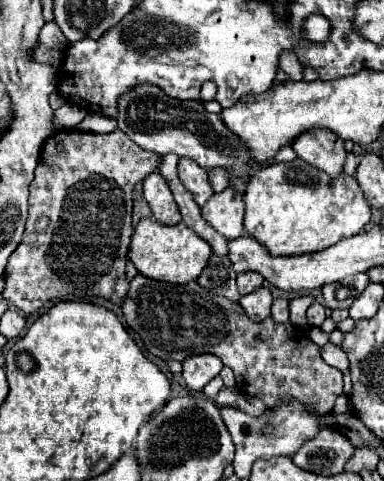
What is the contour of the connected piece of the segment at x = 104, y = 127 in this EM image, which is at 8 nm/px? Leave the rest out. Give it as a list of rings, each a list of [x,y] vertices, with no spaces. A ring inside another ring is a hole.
[[[88,112],[84,122],[78,124],[78,130],[82,130],[82,132],[94,132],[94,134],[108,134],[108,132],[114,132],[116,128],[118,128],[116,120],[98,116],[94,112]]]

